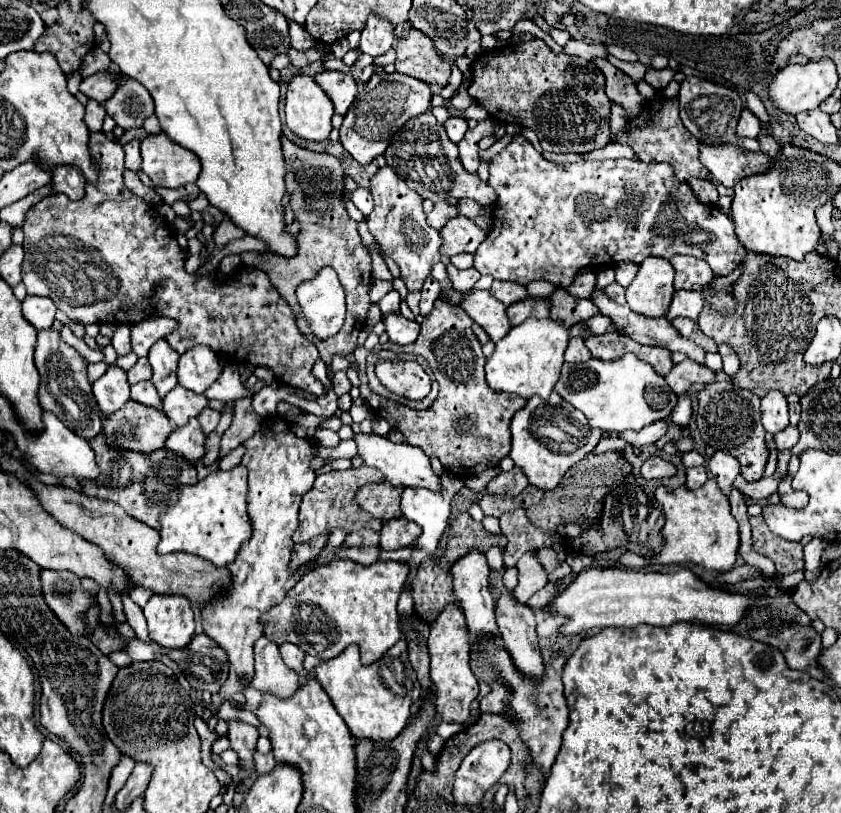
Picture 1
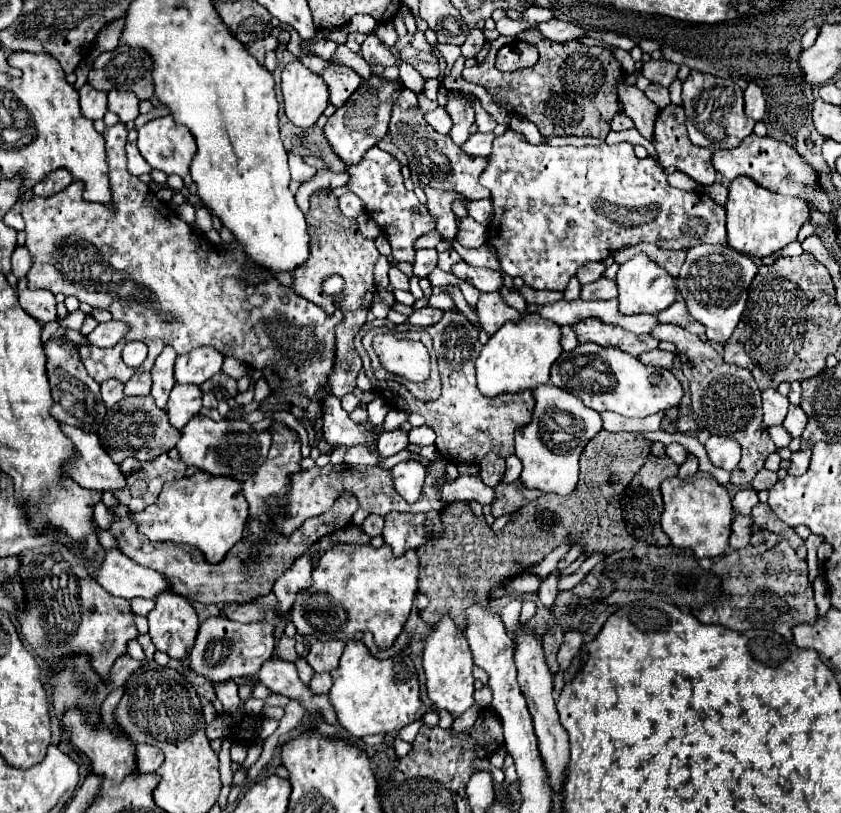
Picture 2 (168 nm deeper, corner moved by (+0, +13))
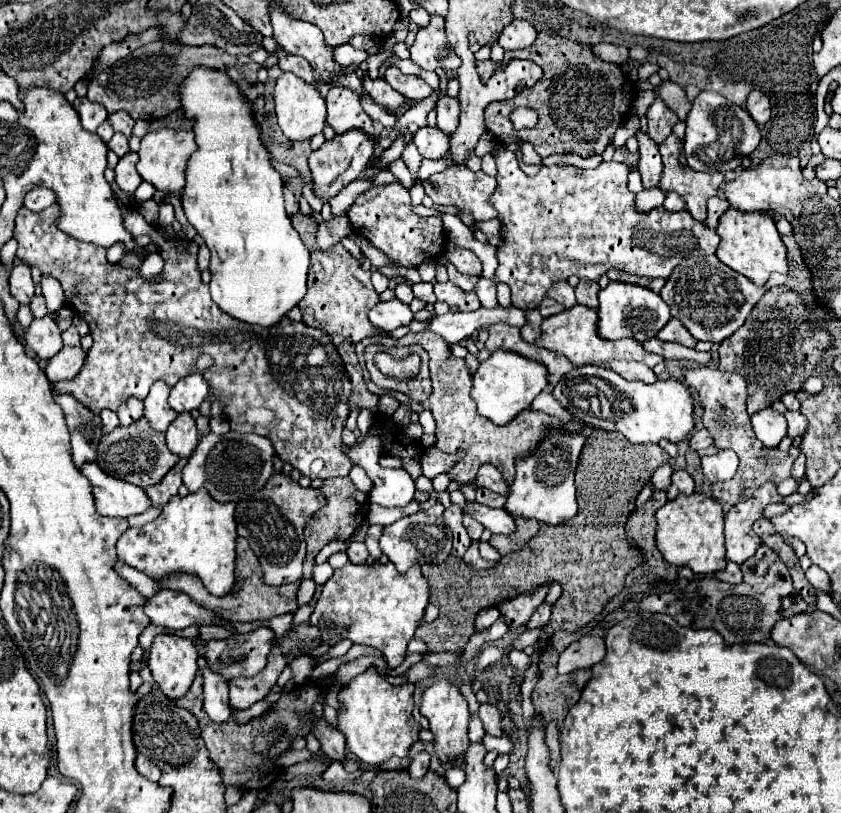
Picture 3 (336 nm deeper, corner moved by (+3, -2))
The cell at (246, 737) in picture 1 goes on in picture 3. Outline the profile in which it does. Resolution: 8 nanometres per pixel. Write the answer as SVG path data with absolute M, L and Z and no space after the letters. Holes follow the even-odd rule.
M204 666L202 668L204 676L204 708L208 716L216 722L228 720L230 712L230 702L228 702L228 682L224 676L216 674L212 668Z

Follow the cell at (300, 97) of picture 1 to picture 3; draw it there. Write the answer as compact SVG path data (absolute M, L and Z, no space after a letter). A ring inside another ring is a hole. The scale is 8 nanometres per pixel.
M280 74L274 86L274 110L280 130L290 140L310 140L326 126L326 104L320 92L294 74Z

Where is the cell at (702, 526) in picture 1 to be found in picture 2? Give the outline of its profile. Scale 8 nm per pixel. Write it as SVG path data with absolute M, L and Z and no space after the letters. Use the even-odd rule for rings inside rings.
M697 471L695 477L671 477L661 483L665 511L661 515L661 529L671 539L673 547L693 549L697 559L721 557L729 551L729 535L733 521L733 505L727 489L717 483L711 473Z

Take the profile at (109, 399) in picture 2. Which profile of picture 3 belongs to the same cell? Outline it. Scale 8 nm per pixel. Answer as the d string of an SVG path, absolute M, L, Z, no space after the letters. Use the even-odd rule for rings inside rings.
M104 410L102 414L100 414L100 418L102 418L102 434L110 434L116 426L118 426L118 416L116 416L116 412L108 412L108 410Z

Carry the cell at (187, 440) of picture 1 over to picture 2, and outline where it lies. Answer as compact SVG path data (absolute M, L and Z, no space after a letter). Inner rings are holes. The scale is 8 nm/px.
M199 413L181 429L181 441L177 443L177 451L187 465L195 465L205 473L245 481L259 469L259 465L263 465L269 445L271 435L267 431L255 433L253 427L245 421L233 421L233 423L227 419L213 421Z

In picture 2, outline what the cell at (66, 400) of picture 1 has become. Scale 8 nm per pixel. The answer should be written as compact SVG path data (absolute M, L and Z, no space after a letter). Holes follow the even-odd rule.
M55 337L43 343L43 351L47 355L47 375L53 387L51 389L53 393L51 415L61 423L69 423L83 431L95 433L105 417L105 405L101 399L99 383L93 377L89 377L89 373L83 367L83 361L79 357L79 345L75 345L73 341L65 337Z

